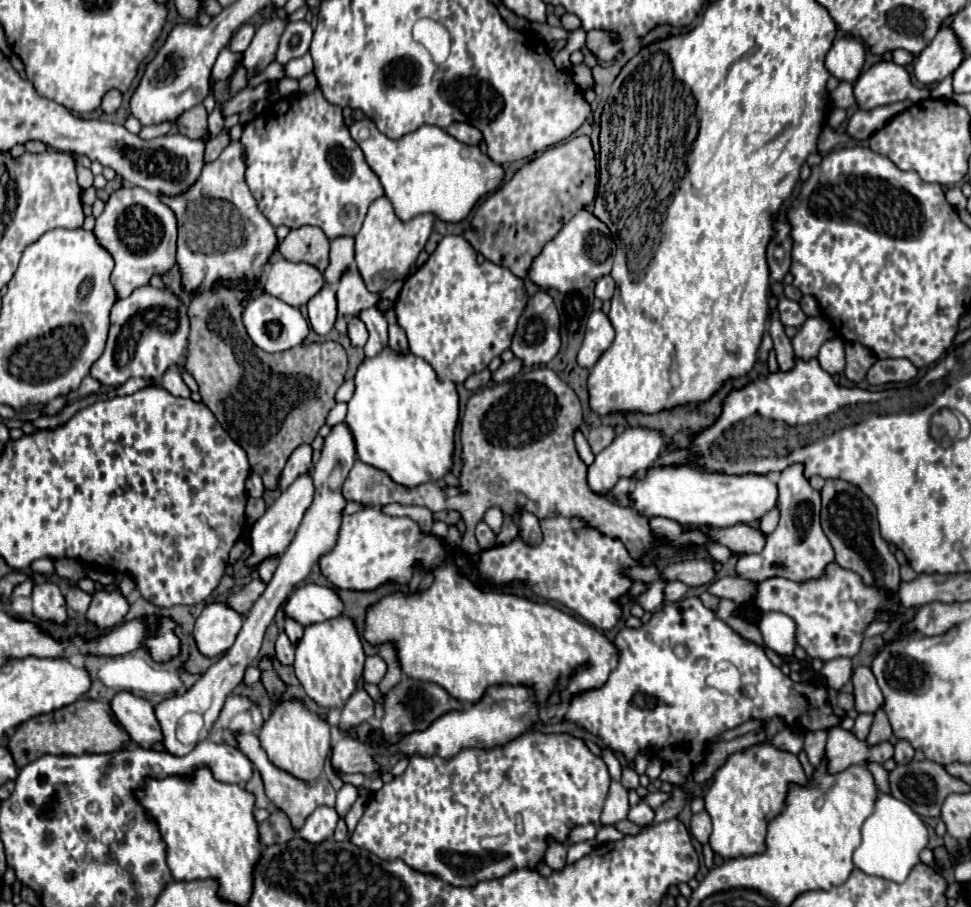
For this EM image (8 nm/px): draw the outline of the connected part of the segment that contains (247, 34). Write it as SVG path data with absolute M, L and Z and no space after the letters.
M250 24L240 26L240 28L234 32L234 36L230 38L228 48L230 48L232 52L244 52L244 50L248 48L248 44L250 44L254 32L256 32L256 30L254 30L254 26L250 26Z

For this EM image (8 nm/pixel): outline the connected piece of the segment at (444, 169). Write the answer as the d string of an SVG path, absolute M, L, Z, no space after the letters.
M362 118L350 126L350 134L362 148L370 168L380 178L400 220L430 212L444 222L462 222L474 204L484 194L498 190L504 180L502 164L484 154L480 146L462 144L438 126L424 124L418 130L404 134L400 140L392 140L384 136L370 118Z

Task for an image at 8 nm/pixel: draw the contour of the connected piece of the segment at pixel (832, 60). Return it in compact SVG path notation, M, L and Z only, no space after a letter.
M844 36L834 40L830 52L826 54L826 68L838 80L854 82L864 66L864 46L860 40Z

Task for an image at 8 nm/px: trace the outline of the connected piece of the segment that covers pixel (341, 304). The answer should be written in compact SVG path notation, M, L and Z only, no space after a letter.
M352 266L346 270L344 278L340 278L336 286L336 298L338 298L338 314L340 316L360 316L362 310L376 306L376 294L368 292L360 272Z

